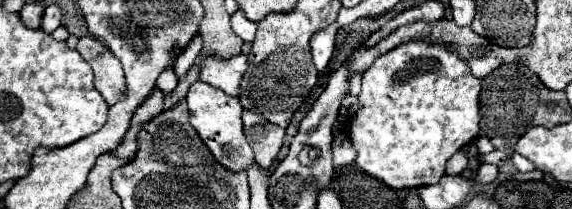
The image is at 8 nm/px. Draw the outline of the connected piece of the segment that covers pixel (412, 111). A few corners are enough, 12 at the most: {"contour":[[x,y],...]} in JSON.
{"contour":[[443,44],[365,72],[347,136],[393,190],[479,136],[481,80]]}

